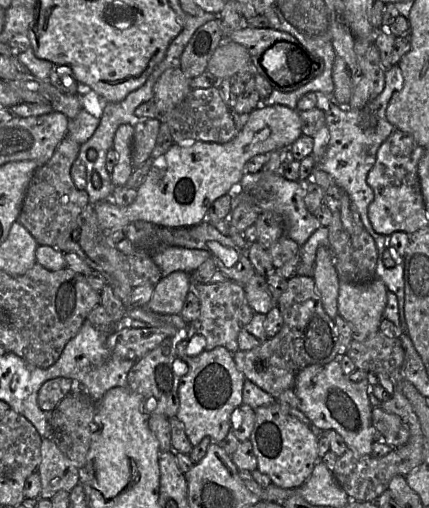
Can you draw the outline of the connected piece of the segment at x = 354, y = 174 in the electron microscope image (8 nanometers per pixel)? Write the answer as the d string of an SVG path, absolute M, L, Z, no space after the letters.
M392 65L385 70L385 87L373 100L361 109L341 109L331 103L329 111L325 112L325 124L329 130L329 142L324 155L318 163L321 170L327 172L334 184L342 188L355 204L365 229L373 237L378 251L376 276L382 280L388 290L395 293L398 299L398 309L402 333L407 333L407 324L404 314L404 257L395 255L396 265L387 268L383 262L383 253L386 250L386 236L375 232L368 217L368 206L374 199L373 189L367 184L367 175L376 162L376 155L380 145L395 130L395 127L386 118L386 109L392 95L399 91L404 84L402 71L398 65Z

